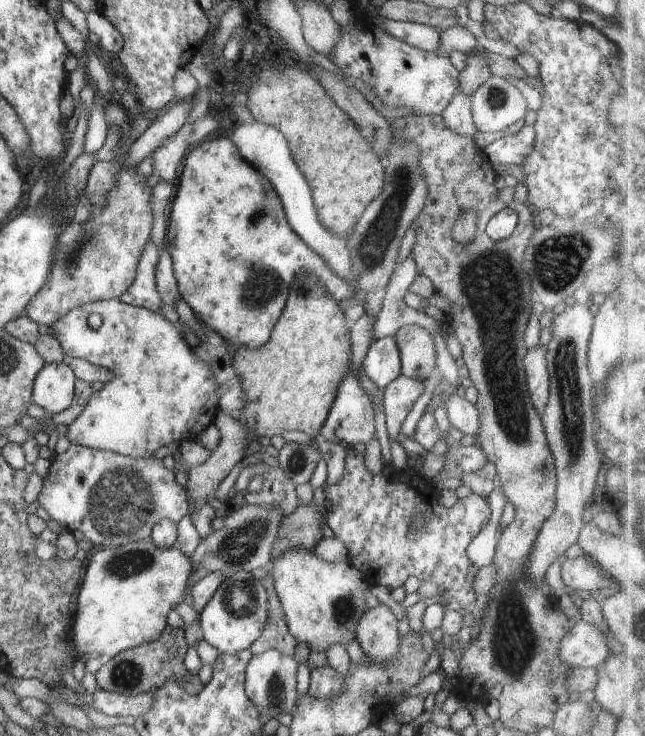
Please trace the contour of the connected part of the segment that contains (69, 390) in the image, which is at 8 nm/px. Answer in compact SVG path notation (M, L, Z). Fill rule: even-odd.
M64 362L45 364L38 372L32 388L32 400L54 416L74 402L76 375Z

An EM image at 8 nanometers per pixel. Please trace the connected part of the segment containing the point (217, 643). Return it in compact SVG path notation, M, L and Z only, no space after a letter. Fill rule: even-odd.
M246 571L227 576L199 613L202 639L222 654L242 652L262 636L268 620L268 607L267 589L260 579Z

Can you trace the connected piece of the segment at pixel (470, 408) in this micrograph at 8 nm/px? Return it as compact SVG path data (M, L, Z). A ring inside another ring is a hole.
M454 393L444 398L444 408L448 414L451 426L462 434L476 436L480 428L480 414L475 404L468 402L466 398Z

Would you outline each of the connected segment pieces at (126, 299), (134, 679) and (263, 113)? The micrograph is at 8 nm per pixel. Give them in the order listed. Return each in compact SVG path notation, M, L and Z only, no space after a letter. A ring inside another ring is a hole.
M148 240L144 246L140 262L136 267L136 276L124 294L120 296L123 303L134 305L152 312L162 314L162 299L155 285L155 272L159 261L158 246Z
M166 624L164 632L152 642L126 649L116 654L114 658L105 659L104 664L96 672L97 688L121 695L138 695L160 690L168 680L176 680L183 685L188 694L198 694L204 684L197 674L188 672L184 665L184 657L188 652L185 630L181 627Z
M268 64L258 72L258 80L246 93L247 108L255 120L268 123L286 137L292 158L312 190L320 222L336 237L347 238L366 206L382 192L385 164L380 156L370 148L352 119L301 64Z

